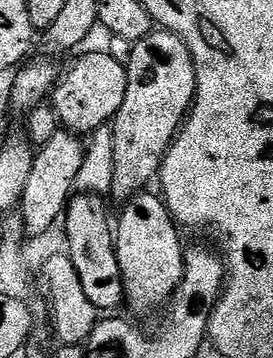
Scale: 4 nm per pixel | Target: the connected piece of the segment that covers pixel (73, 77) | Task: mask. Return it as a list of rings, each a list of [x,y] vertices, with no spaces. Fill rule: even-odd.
[[[83,54],[79,55],[81,58],[65,74],[63,71],[50,95],[50,105],[56,111],[59,125],[63,129],[77,136],[91,136],[96,130],[107,127],[115,118],[118,108],[122,108],[122,100],[126,100],[128,67],[112,54]]]

